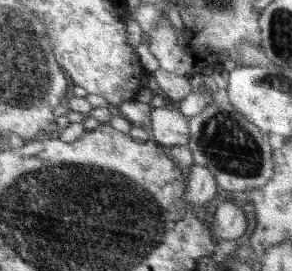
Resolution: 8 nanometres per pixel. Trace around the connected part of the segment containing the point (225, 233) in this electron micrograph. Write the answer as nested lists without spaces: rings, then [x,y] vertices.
[[[223,202],[216,207],[212,231],[220,239],[237,239],[241,237],[247,227],[245,212],[241,206],[231,202]]]

